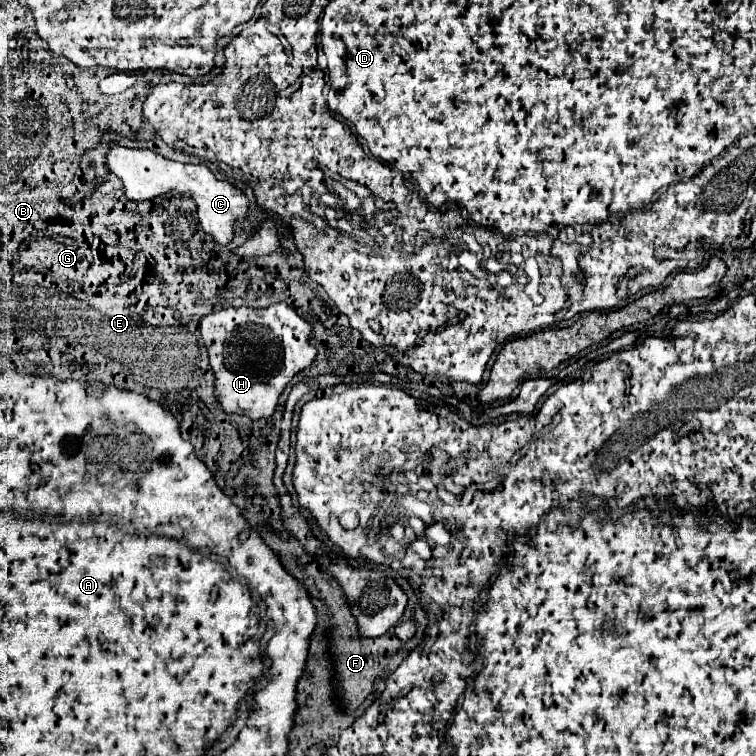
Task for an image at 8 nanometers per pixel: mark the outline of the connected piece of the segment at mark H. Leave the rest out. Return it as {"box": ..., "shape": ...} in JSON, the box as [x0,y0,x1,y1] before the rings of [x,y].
{"box":[200,302,316,420],"shape":[[[284,302],[268,308],[222,308],[200,320],[214,372],[214,396],[224,412],[236,412],[250,420],[272,416],[278,396],[294,374],[312,364],[316,348],[308,344],[312,326]]]}

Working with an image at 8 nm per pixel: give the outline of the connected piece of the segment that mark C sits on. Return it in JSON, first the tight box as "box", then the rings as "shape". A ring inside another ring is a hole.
{"box":[106,142,250,246],"shape":[[[110,142],[110,150],[106,154],[106,166],[112,174],[116,174],[124,184],[124,194],[128,200],[142,202],[152,200],[166,192],[182,192],[188,194],[198,208],[198,218],[206,234],[210,234],[216,242],[230,246],[236,224],[246,220],[250,200],[248,196],[226,180],[218,180],[208,166],[204,164],[182,164],[168,160],[148,148],[126,148],[118,142]]]}

